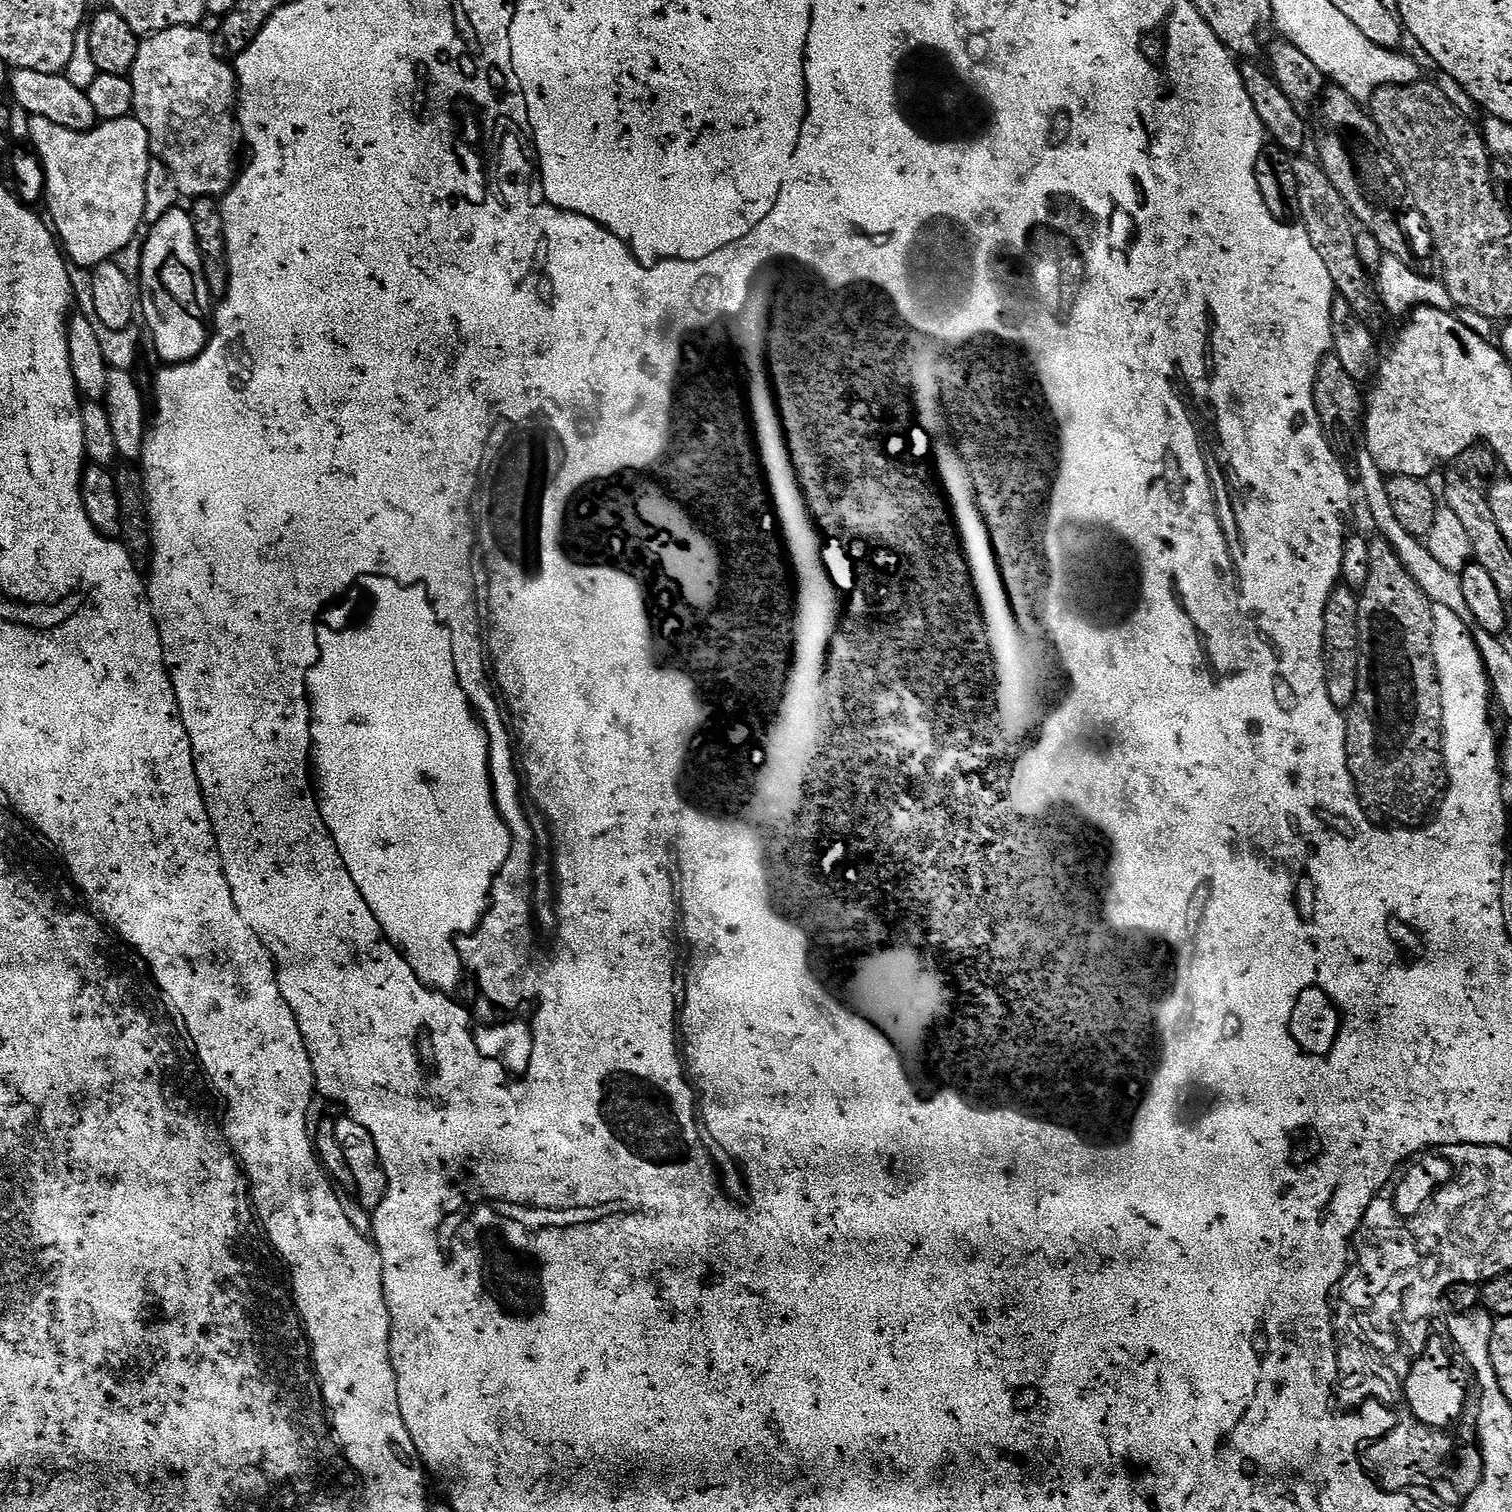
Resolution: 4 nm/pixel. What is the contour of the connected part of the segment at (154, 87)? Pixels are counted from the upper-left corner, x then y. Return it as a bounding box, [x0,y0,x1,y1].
[130,26,238,198]

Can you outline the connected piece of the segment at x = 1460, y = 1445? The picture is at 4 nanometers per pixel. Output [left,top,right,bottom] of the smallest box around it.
[1366,1415,1484,1510]

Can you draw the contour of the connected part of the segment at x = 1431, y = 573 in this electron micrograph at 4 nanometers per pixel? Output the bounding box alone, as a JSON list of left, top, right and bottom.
[1356,447,1476,628]

